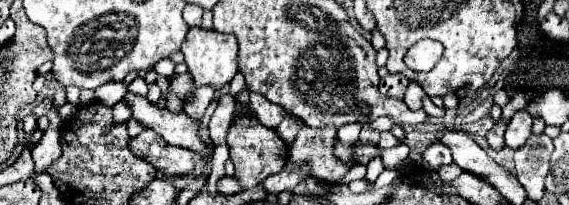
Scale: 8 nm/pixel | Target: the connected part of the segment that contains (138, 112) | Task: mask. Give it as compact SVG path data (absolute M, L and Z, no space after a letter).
M127 92L123 100L131 108L131 118L135 118L139 124L143 124L145 128L153 128L169 144L189 148L193 152L199 152L205 160L209 160L209 154L213 152L213 144L205 144L201 140L199 136L201 120L191 118L185 110L175 114L169 108L157 108L149 104L145 96L137 96L133 92Z

